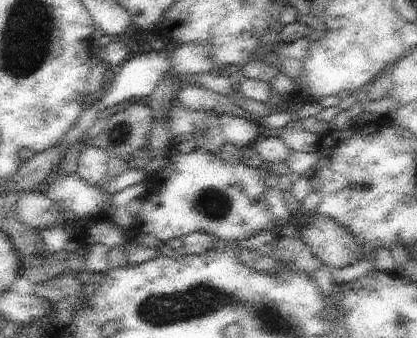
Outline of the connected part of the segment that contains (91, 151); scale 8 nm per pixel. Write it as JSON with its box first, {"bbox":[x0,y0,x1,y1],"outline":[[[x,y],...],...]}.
{"bbox":[76,142,110,186],"outline":[[[91,142],[86,143],[79,158],[79,168],[76,173],[88,184],[99,186],[108,176],[108,161],[110,157],[105,150],[97,148]]]}

